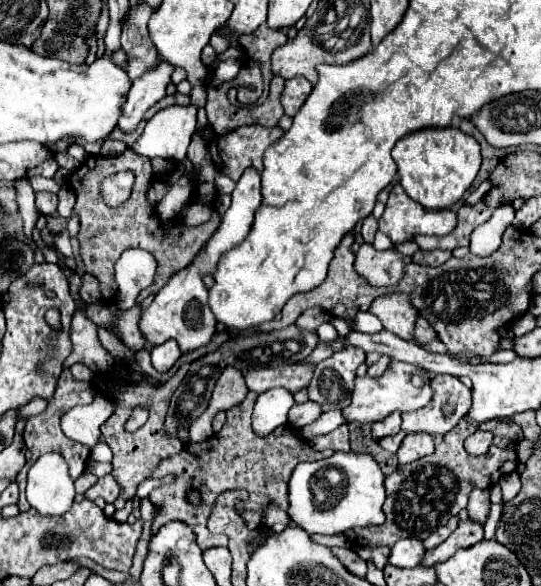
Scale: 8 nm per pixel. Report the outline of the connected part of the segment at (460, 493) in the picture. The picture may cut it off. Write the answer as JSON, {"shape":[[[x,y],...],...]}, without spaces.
{"shape":[[[462,419],[448,433],[436,435],[436,451],[432,455],[400,465],[392,475],[386,477],[386,521],[378,527],[358,527],[346,531],[344,535],[352,543],[368,547],[392,547],[394,541],[404,537],[426,539],[430,533],[434,533],[434,529],[438,529],[438,525],[446,525],[452,515],[458,515],[466,507],[472,489],[488,489],[496,485],[502,475],[512,473],[518,467],[516,453],[500,449],[496,445],[490,445],[486,455],[468,455],[464,449],[464,441],[468,435],[472,435],[472,431],[476,431],[476,427]]]}

